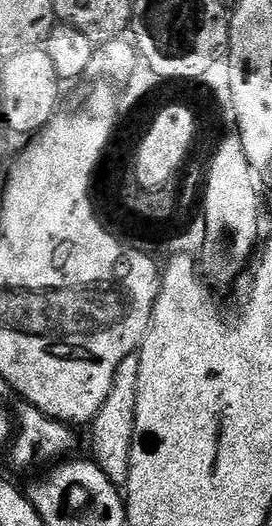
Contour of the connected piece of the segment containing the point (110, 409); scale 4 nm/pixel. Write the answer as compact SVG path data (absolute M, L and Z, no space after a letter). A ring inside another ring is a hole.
M135 355L124 359L116 371L116 379L112 383L112 391L108 399L104 399L104 407L100 407L100 415L89 426L90 445L94 448L92 460L102 468L104 475L112 479L119 487L125 486L130 474L130 456L132 455L132 435L136 427L136 395L140 383L140 359Z

